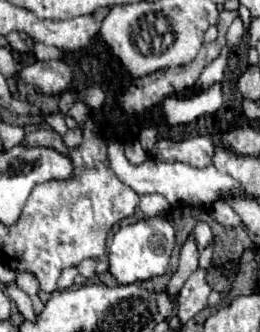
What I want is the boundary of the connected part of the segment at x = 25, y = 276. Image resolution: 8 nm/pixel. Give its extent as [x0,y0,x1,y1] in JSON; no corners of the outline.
[16,272,44,314]

